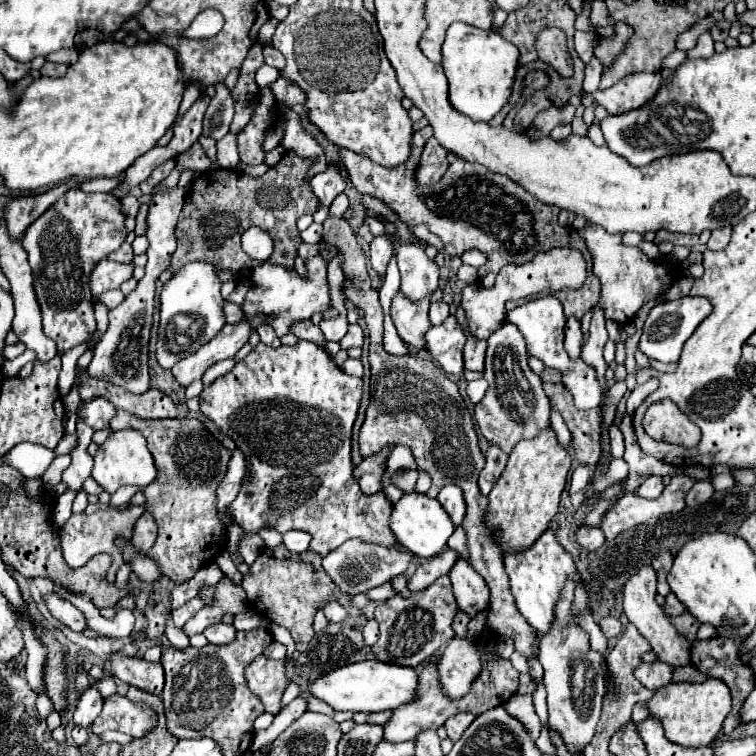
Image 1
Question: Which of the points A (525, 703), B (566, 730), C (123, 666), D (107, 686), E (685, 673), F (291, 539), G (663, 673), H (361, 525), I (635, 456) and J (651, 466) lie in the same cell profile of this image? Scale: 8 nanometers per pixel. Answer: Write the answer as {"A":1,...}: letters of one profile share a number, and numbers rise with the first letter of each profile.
{"A":1,"B":2,"C":3,"D":4,"E":5,"F":6,"G":7,"H":8,"I":9,"J":9}

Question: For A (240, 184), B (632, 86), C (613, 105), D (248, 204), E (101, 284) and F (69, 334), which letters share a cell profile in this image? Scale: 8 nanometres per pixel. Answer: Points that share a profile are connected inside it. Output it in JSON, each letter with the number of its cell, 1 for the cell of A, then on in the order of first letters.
{"A":1,"B":2,"C":2,"D":1,"E":3,"F":4}

